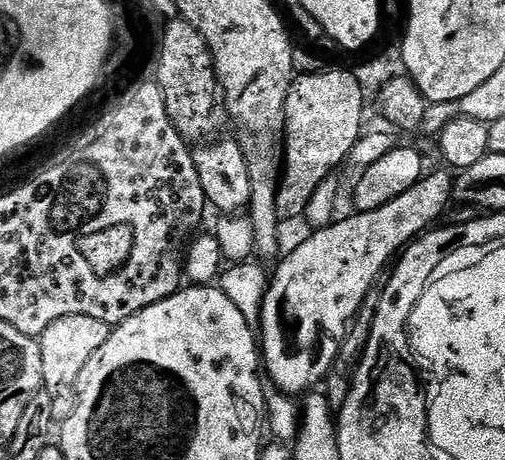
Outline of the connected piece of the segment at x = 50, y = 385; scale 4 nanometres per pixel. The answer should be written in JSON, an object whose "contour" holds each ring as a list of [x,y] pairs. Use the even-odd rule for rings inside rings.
{"contour":[[[70,315],[61,317],[45,329],[45,333],[37,336],[39,343],[39,367],[42,390],[51,398],[51,416],[57,421],[65,420],[69,413],[73,413],[75,404],[75,386],[81,377],[81,369],[105,345],[105,341],[111,336],[112,328],[105,321],[97,321],[97,317],[81,317]]]}

